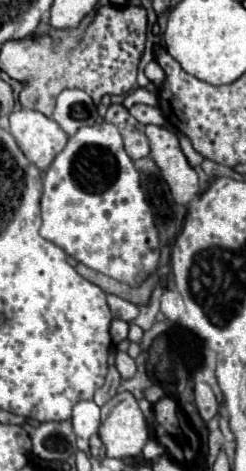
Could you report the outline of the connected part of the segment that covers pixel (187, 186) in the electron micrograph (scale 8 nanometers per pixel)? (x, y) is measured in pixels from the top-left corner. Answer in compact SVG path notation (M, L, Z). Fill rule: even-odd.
M147 125L145 127L151 157L161 169L173 197L177 203L189 203L199 191L199 179L195 169L189 167L185 155L179 149L179 139L173 131L165 127Z

